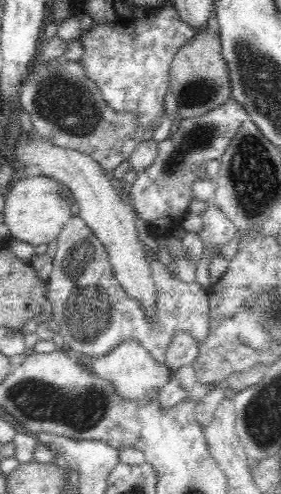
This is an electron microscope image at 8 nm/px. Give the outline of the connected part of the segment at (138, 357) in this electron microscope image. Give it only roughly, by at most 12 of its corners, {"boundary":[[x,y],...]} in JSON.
{"boundary":[[129,339],[91,369],[125,401],[171,383],[171,369]]}

